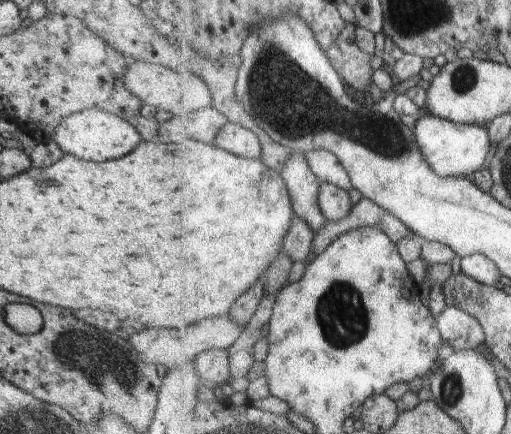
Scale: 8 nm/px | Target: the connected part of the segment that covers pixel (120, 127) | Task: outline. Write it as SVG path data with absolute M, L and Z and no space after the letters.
M90 109L69 114L51 134L51 140L60 146L65 155L74 155L84 160L112 160L132 152L142 137L127 120L100 109Z

